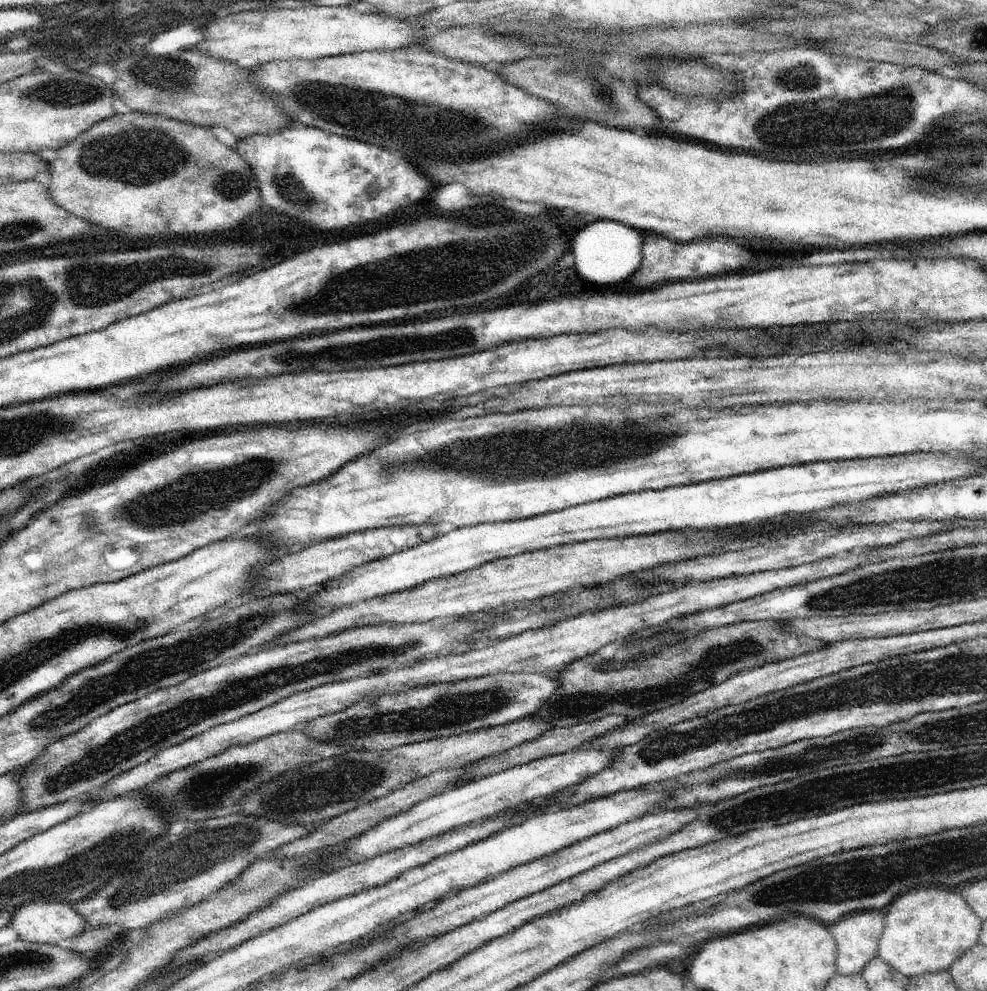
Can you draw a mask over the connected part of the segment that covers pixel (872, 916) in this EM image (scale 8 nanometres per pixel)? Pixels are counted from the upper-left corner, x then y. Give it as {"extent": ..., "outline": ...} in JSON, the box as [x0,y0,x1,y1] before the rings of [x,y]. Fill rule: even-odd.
{"extent":[829,910,885,974],"outline":[[[866,910],[843,916],[829,926],[836,940],[838,974],[861,974],[862,968],[878,954],[880,936],[885,928],[885,913]]]}

